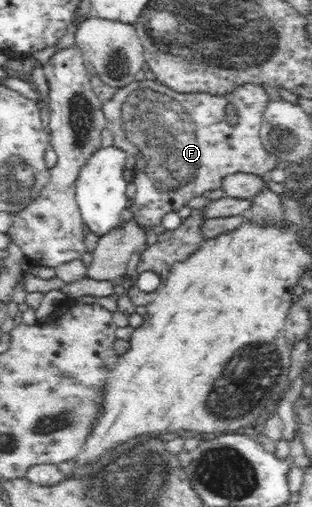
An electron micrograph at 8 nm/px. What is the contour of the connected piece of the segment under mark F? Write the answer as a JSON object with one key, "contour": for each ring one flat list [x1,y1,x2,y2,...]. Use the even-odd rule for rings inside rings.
{"contour":[[133,80,127,84,127,86,121,87,116,90,113,94,113,98,108,101,103,101,101,109,106,120,106,126,109,131,112,132,114,136,113,145,125,149,127,155,132,155,138,158,137,167,134,168,135,176,132,180,136,186,135,198,132,200,133,207,129,208,131,212,134,213,136,223,143,224,146,228,153,228,155,224,161,222,161,218,164,218,167,212,179,212,182,207,186,206,186,203,193,198,201,197,205,192,213,192,213,190,223,190,222,182,231,174,236,174,236,172,244,172,244,174,255,174,256,176,262,177,267,175,273,168,283,166,277,158,272,157,263,146,262,140,260,139,260,126,263,120,263,114,265,114,265,108,269,106,269,94,265,92,263,87,247,84,246,86,241,86,237,92,233,94,227,94,227,96,210,96,210,94,179,94,167,86,160,84,158,80],[227,104,231,104,236,112,236,121,231,123,227,119]]}

